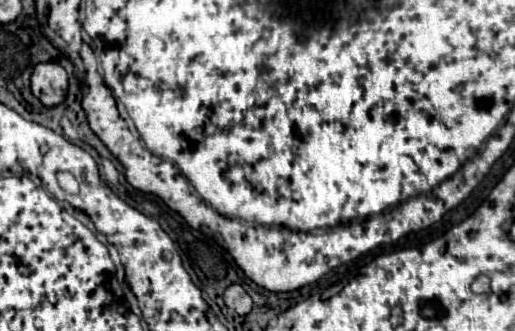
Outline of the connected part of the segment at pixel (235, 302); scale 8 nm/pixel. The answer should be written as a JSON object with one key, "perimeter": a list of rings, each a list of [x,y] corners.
{"perimeter":[[[230,285],[224,291],[224,303],[228,309],[236,311],[238,315],[248,315],[252,309],[252,299],[240,285]]]}

